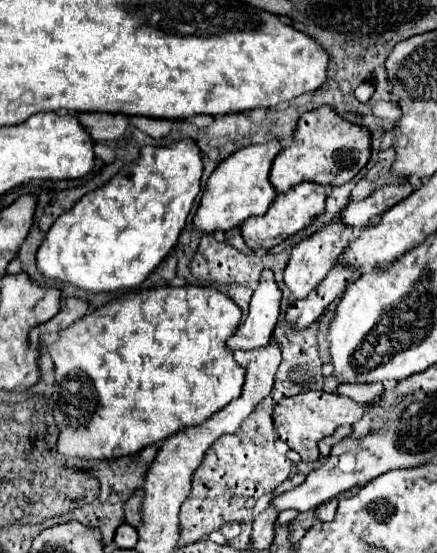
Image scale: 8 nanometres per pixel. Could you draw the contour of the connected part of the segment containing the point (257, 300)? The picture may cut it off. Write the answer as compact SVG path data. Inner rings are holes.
M263 270L249 304L249 314L245 322L239 324L237 332L227 340L227 346L231 350L253 350L265 346L279 318L279 302L281 290L273 280L273 272Z

